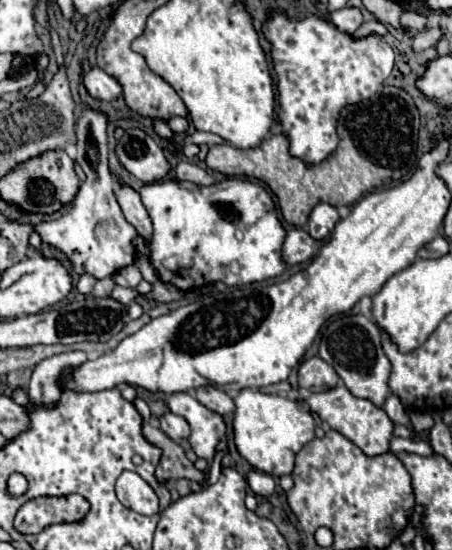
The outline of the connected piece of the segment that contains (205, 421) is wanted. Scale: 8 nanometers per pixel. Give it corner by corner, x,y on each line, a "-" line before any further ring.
191,392
171,394
167,398
167,406
173,414
179,414
189,422
191,426
189,444
197,458
205,458
207,462
211,462
217,452
217,444
227,434
223,418
213,410
205,408
201,402
197,402

